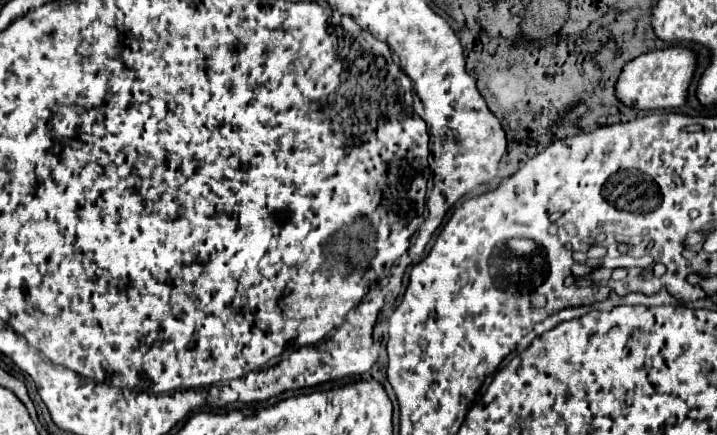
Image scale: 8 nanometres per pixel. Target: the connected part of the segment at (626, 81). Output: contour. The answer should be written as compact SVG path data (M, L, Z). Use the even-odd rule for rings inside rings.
M670 46L664 50L646 52L630 60L616 82L616 96L624 106L638 110L670 110L686 102L686 90L690 86L696 68L696 56L692 50L682 46Z

